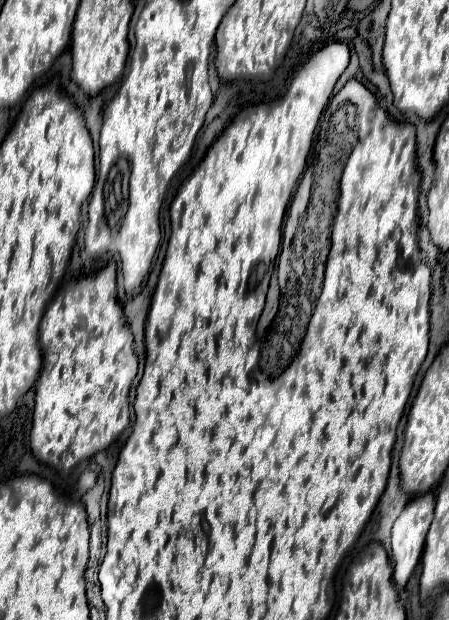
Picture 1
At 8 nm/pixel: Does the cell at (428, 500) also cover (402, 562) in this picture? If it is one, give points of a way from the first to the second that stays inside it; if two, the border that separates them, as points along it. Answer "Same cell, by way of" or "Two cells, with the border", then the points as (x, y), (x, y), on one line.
Same cell, by way of (410, 513), (403, 562)

